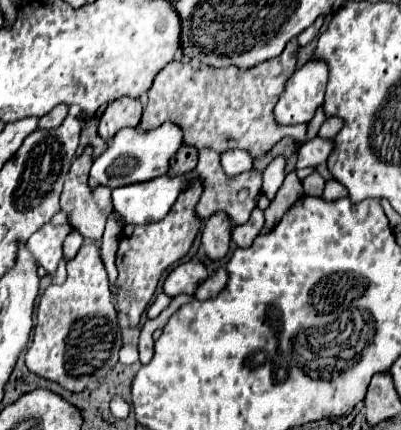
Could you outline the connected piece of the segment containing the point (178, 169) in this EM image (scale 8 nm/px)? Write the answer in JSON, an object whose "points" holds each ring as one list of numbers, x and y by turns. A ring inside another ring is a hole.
{"points":[[181,147,169,161,169,177,177,177,177,173,187,173,197,165,197,151,191,147]]}

